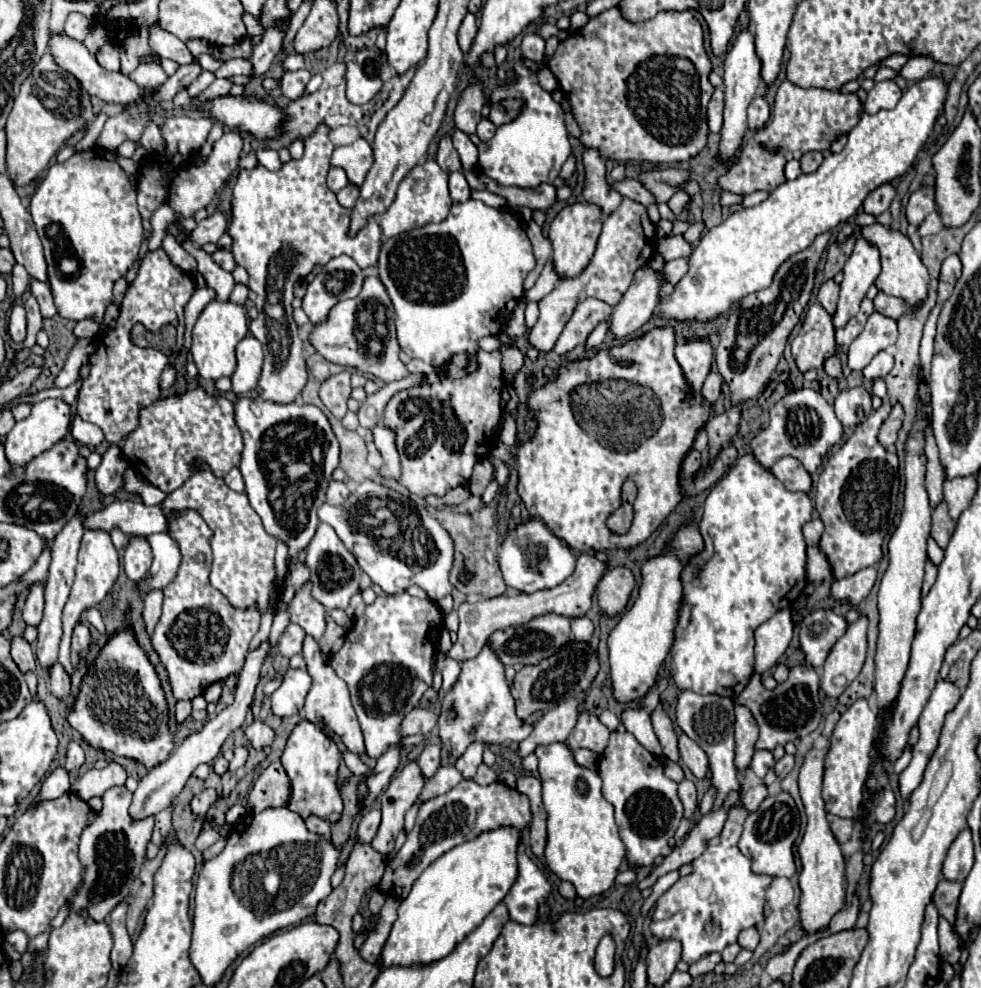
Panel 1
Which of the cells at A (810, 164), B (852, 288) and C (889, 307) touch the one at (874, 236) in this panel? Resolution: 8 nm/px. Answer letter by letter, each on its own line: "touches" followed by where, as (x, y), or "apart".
A: apart
B: touches (878, 254)
C: touches (896, 297)

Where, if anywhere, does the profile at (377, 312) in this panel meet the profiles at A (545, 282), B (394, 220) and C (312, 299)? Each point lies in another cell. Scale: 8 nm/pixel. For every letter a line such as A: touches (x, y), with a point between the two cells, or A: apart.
A: apart
B: apart
C: touches (340, 301)

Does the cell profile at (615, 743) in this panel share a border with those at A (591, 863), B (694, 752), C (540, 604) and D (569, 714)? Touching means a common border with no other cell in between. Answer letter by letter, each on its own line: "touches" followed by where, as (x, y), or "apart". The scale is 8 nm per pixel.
A: touches (614, 813)
B: apart
C: apart
D: apart

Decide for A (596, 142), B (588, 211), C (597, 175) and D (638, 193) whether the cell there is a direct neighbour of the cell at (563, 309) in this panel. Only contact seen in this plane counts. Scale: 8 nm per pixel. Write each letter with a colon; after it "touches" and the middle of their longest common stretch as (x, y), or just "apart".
A: apart
B: touches (591, 256)
C: touches (616, 209)
D: touches (635, 201)

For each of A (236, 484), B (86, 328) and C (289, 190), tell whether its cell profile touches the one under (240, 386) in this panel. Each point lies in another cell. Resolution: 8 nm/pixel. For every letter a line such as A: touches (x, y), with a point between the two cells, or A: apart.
A: apart
B: apart
C: touches (262, 358)

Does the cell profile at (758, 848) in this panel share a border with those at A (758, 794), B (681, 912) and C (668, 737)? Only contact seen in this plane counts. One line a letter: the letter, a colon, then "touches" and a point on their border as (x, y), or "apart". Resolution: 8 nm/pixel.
A: touches (759, 805)
B: touches (746, 855)
C: apart

